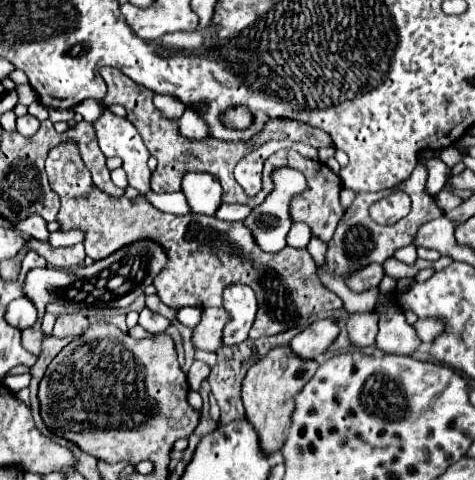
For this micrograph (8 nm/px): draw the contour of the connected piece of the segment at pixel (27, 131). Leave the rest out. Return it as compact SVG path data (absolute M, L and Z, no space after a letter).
M24 115L24 117L18 117L18 133L24 135L24 137L32 137L40 127L40 121L32 115Z

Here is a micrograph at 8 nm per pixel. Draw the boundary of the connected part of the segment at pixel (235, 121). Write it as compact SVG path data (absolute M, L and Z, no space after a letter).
M238 105L238 107L228 107L228 109L222 113L220 121L222 121L222 125L228 127L228 129L248 129L248 127L252 125L254 117L252 117L252 113L250 113L248 107Z

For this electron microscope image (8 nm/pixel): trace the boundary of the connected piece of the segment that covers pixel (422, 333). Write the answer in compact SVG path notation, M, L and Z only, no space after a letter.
M420 319L414 327L426 347L432 343L432 339L436 339L436 335L440 335L444 331L444 323L440 323L438 319Z

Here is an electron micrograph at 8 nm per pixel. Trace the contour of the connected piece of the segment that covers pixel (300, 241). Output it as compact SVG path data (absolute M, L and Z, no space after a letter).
M294 223L290 233L288 233L288 239L286 243L290 247L296 247L296 249L304 249L310 241L310 227L306 227L304 223Z

